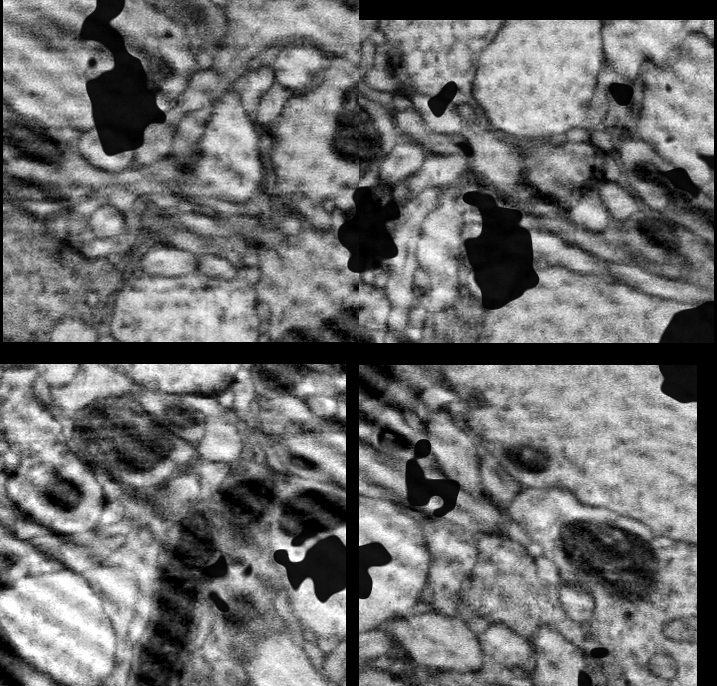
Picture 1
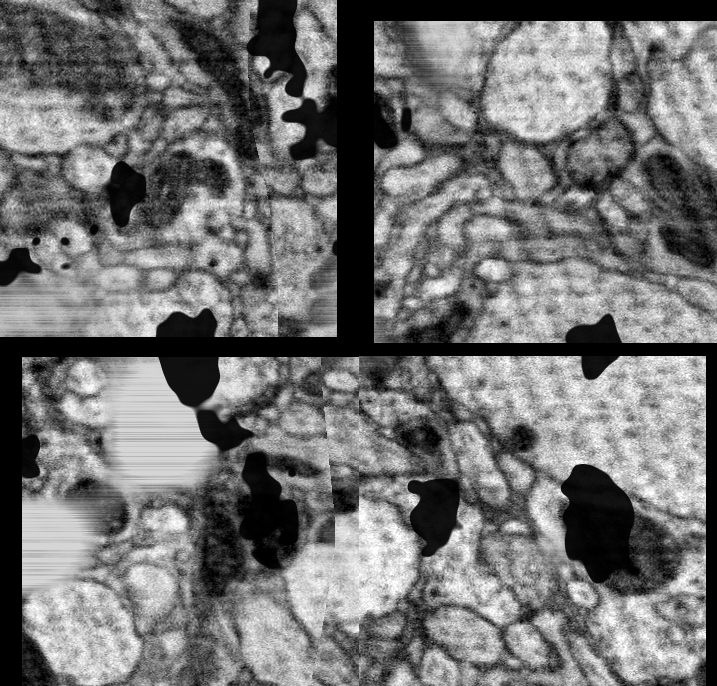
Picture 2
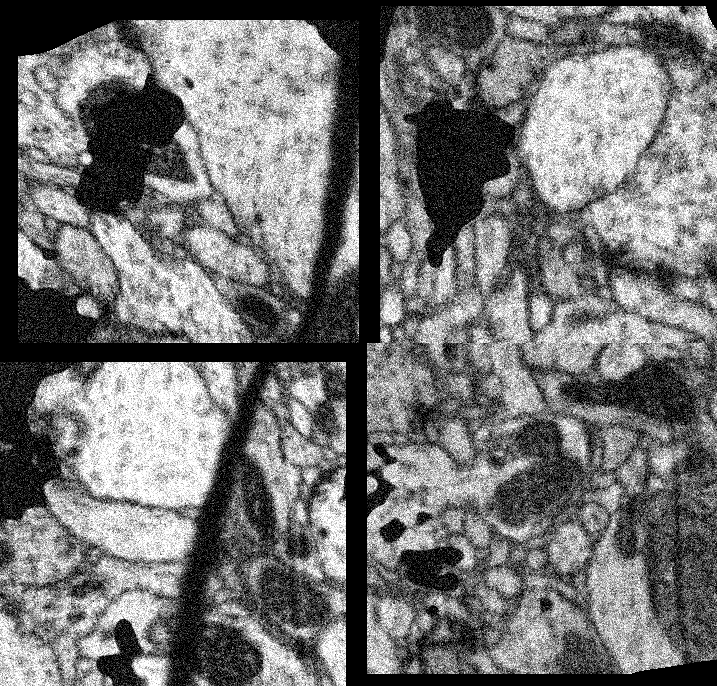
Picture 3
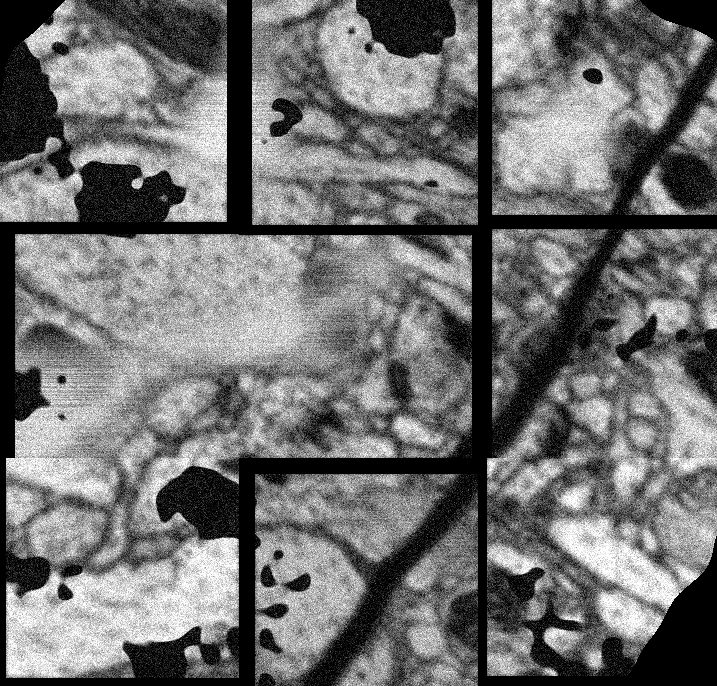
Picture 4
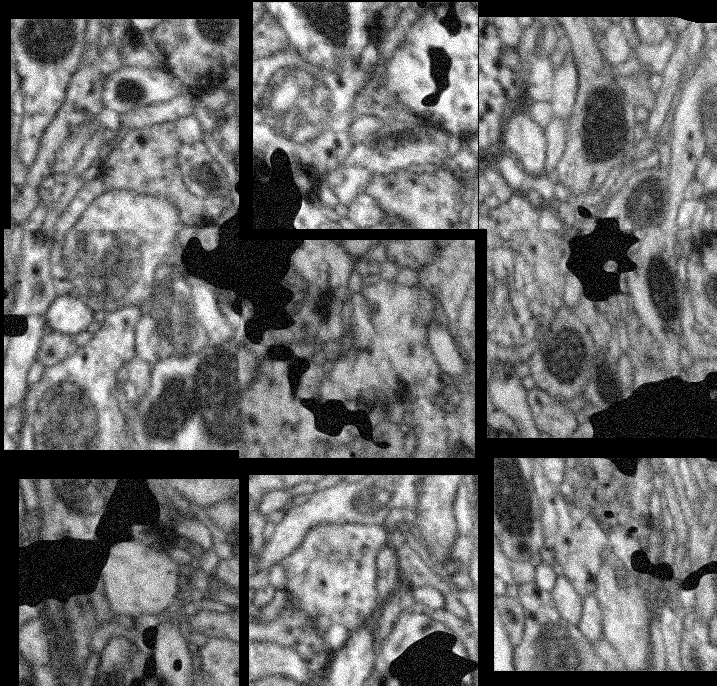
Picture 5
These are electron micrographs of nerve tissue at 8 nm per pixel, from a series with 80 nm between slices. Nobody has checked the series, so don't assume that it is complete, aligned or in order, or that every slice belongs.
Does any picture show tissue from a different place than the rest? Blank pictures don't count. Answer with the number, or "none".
5

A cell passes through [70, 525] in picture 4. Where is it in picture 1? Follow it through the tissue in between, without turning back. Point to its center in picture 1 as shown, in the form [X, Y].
[445, 642]

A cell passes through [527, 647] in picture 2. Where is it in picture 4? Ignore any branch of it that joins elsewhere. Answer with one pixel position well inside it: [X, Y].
[16, 506]

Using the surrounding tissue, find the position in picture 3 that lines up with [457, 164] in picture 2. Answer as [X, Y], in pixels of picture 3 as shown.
[518, 249]

